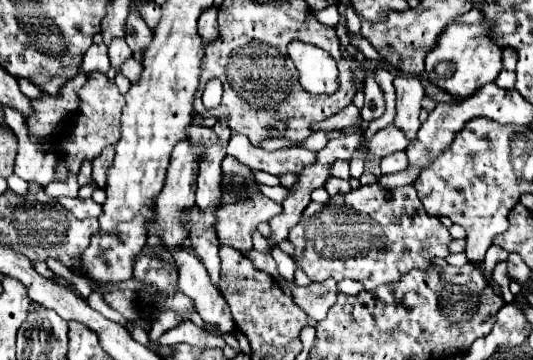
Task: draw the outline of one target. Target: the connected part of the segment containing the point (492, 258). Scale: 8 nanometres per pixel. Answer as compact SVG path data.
M489 249L487 251L487 255L485 255L485 261L483 261L483 265L485 265L485 269L483 269L483 275L487 275L487 285L491 285L493 287L493 269L495 269L495 265L497 263L501 263L501 261L507 261L507 251L505 249Z

